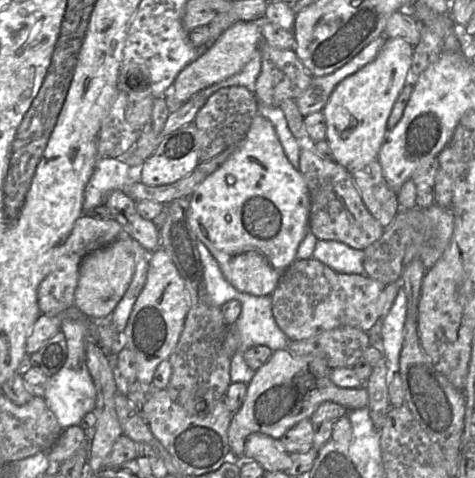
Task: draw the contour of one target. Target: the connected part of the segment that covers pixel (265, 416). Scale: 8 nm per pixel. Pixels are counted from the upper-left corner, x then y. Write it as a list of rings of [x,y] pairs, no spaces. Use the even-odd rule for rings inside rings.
[[[287,348],[274,351],[268,361],[261,366],[247,386],[247,393],[241,408],[233,414],[229,429],[228,442],[231,452],[242,462],[244,459],[244,444],[252,433],[262,433],[275,439],[280,439],[290,428],[304,419],[310,419],[316,409],[324,402],[334,402],[347,411],[368,406],[368,392],[365,387],[342,388],[336,386],[329,378],[331,368],[327,360],[320,356],[295,355]]]

